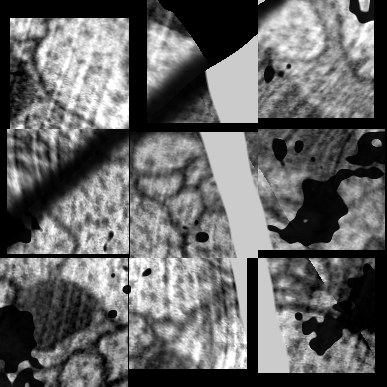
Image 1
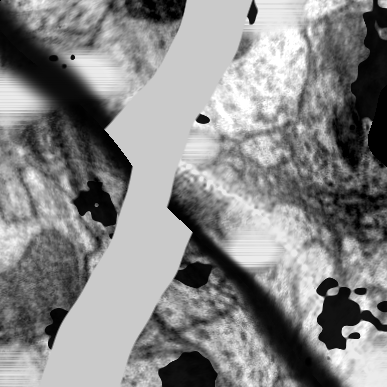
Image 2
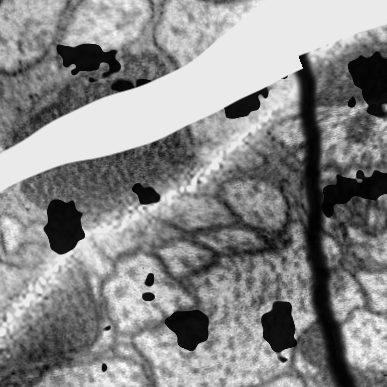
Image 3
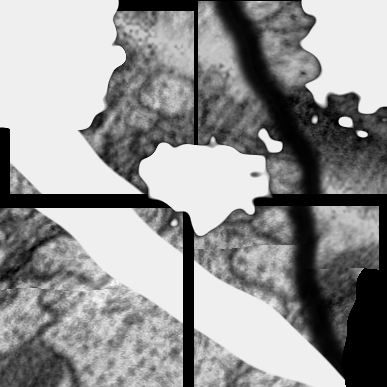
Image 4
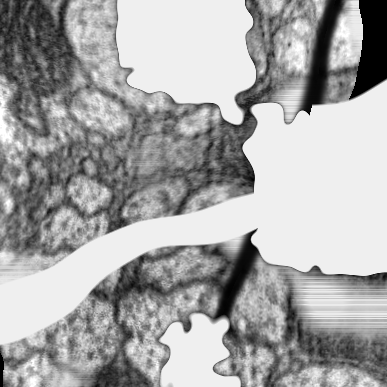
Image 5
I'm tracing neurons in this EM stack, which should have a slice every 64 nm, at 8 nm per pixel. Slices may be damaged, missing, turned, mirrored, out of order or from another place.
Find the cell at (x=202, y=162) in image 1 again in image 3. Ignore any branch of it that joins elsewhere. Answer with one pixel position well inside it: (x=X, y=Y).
(x=159, y=232)

